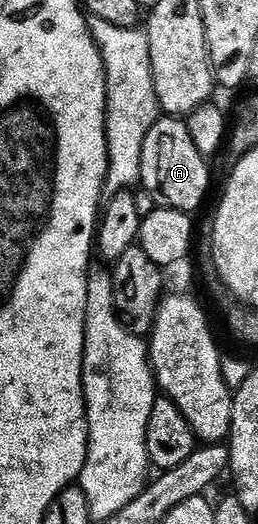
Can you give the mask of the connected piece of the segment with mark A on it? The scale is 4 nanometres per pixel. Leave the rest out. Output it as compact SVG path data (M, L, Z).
M161 117L155 125L151 125L151 133L147 133L147 141L143 141L143 161L141 162L140 186L154 199L154 204L170 207L176 211L193 213L193 210L205 199L209 191L209 167L206 156L195 149L191 141L189 124L181 117Z

